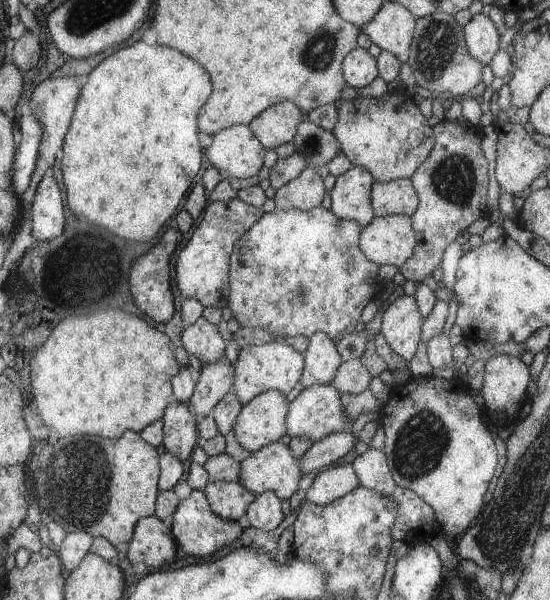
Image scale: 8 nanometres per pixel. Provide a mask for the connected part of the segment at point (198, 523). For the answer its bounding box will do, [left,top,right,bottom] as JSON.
[170,489,245,558]

